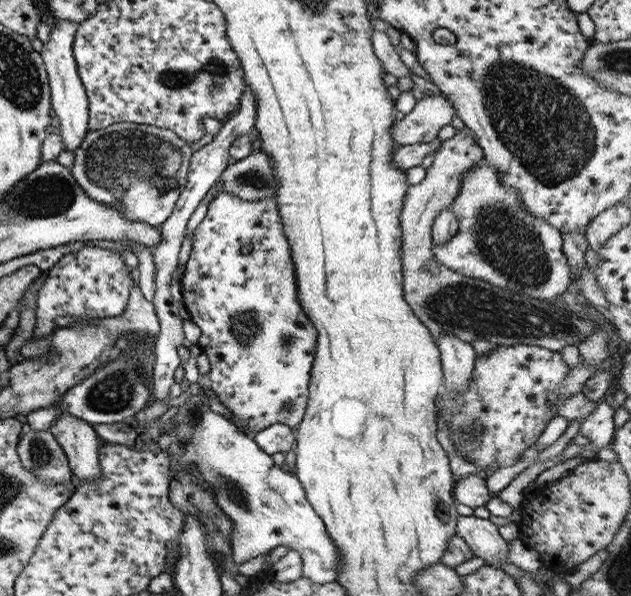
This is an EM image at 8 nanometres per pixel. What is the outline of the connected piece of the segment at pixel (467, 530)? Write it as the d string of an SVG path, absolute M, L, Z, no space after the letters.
M474 515L455 518L455 534L466 543L473 556L484 559L485 564L497 569L507 562L507 542L498 534L498 528L489 519Z

